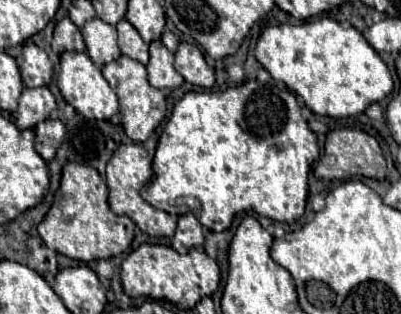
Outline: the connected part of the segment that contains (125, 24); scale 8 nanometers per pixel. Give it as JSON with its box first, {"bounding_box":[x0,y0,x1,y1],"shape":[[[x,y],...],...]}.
{"bounding_box":[116,20,148,64],"shape":[[[128,20],[118,22],[116,28],[118,28],[118,46],[122,54],[146,64],[148,62],[148,44],[140,38],[136,28]]]}

